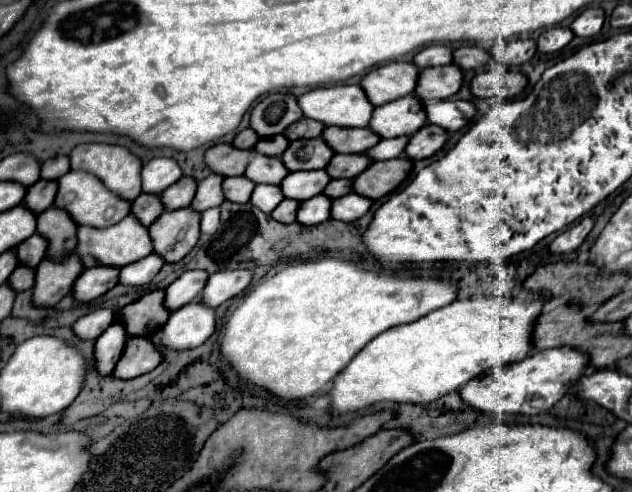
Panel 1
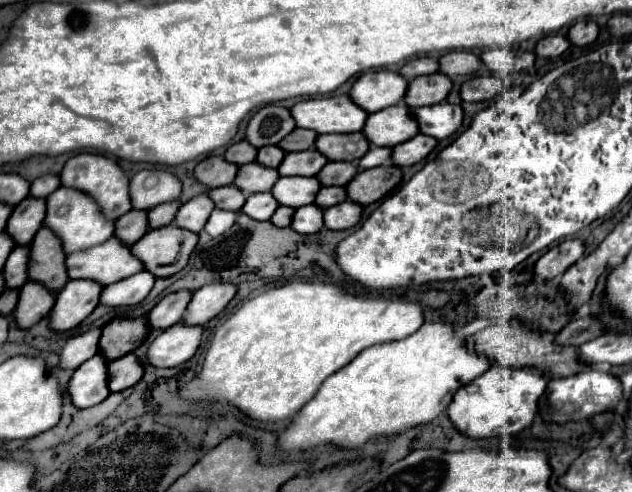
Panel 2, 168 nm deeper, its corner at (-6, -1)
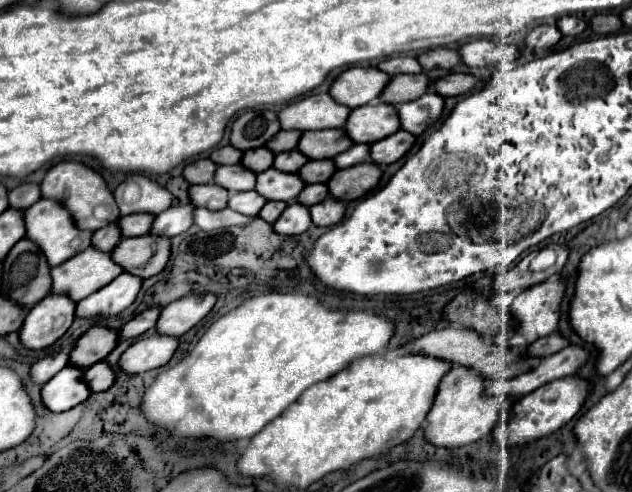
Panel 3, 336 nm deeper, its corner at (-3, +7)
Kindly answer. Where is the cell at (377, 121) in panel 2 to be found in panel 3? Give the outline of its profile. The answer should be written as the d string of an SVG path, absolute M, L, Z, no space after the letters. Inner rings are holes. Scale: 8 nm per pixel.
M380 102L376 106L366 104L350 112L344 128L354 142L374 144L400 130L400 116L396 108L388 106L386 102Z

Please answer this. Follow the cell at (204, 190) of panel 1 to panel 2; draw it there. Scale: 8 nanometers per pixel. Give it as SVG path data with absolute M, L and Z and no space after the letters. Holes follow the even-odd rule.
M199 194L195 198L191 198L187 204L181 204L181 208L177 210L175 214L175 220L173 224L177 228L183 228L183 230L191 230L191 232L201 232L211 210L215 208L215 204L211 202L211 198L205 194Z

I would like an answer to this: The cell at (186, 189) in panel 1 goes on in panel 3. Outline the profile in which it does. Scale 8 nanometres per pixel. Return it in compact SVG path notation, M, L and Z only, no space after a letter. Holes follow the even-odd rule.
M130 214L120 216L118 224L122 228L122 236L144 236L150 232L150 226L156 216L152 214Z

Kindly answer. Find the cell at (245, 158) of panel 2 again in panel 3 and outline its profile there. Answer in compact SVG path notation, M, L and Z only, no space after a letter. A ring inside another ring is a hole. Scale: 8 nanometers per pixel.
M224 146L224 148L218 148L212 152L210 160L214 160L216 164L238 164L240 158L242 158L242 150L236 150L234 146Z

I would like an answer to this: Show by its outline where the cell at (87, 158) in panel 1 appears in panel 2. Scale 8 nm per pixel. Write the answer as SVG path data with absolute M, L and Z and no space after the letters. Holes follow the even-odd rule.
M87 152L77 154L65 162L59 178L61 178L61 186L75 188L75 190L81 190L87 196L91 196L97 202L97 206L101 208L101 214L109 220L117 220L131 210L131 202L127 198L129 180L111 158L105 158L99 154L87 154Z

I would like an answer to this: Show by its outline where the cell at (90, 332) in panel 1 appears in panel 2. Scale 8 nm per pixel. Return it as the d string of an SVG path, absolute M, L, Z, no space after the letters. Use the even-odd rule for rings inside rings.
M99 328L89 330L85 334L79 334L75 338L69 338L65 348L61 350L59 358L59 368L63 370L75 370L89 358L93 358L99 350Z

